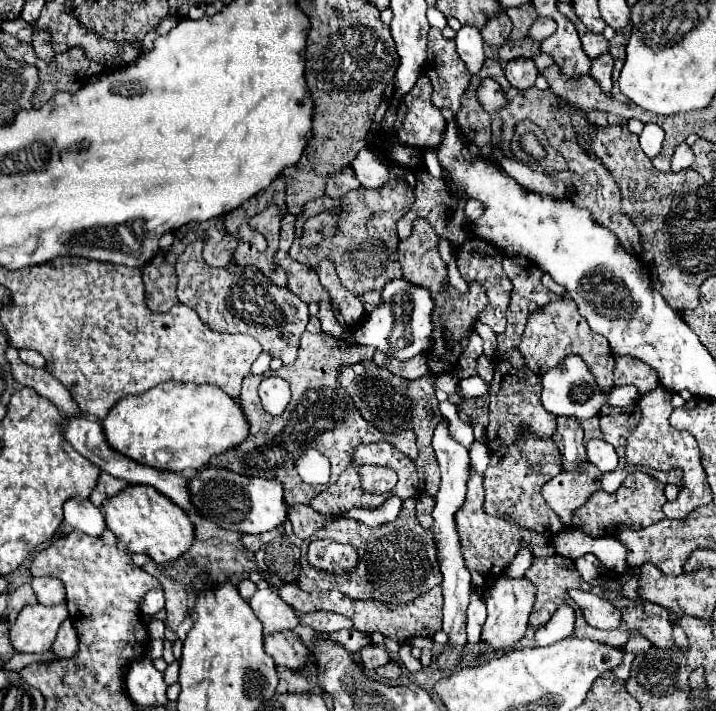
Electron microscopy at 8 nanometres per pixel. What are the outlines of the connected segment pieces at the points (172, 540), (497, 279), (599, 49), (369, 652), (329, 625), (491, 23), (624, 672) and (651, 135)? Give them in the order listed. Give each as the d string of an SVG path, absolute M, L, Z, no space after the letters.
M128 484L122 494L108 498L102 510L106 526L128 552L148 554L158 564L176 560L190 548L190 542L194 540L194 526L188 514L178 504L170 502L170 498L146 484Z
M474 250L458 270L466 282L484 286L488 306L478 314L478 320L488 324L496 334L502 334L502 330L506 330L506 310L512 292L512 284L502 270L502 254L490 256Z
M558 6L560 14L564 14L566 18L570 18L570 22L576 26L578 30L578 36L580 36L580 42L582 42L582 50L590 56L590 58L598 58L600 54L608 52L608 40L602 36L602 34L592 34L586 30L586 26L580 22L580 18L574 14L574 8L572 6Z
M368 644L360 650L360 656L362 656L362 664L368 668L368 670L376 670L384 664L390 662L390 654L384 646L376 646L376 644Z
M334 612L306 614L306 616L300 616L300 622L304 626L310 626L310 628L318 630L318 632L336 632L336 630L354 626L346 616L340 616L340 614L334 614Z
M496 14L482 28L482 38L486 44L500 48L510 38L510 30L512 30L512 22L510 22L508 14Z
M624 652L624 660L622 660L622 666L616 666L612 672L614 672L614 676L618 678L618 680L626 680L628 678L628 674L630 674L630 664L632 664L632 660L634 660L634 654L630 654L630 652Z
M652 122L644 124L644 130L640 134L640 148L648 158L654 158L660 154L662 140L664 140L664 130L658 124L652 124Z

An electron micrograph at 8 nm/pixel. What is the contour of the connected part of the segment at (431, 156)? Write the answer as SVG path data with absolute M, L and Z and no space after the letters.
M436 147L424 151L424 164L426 168L429 168L429 174L437 178L442 176L442 168L438 162Z

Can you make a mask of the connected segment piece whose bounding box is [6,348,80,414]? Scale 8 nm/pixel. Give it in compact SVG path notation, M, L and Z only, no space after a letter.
M8 348L6 350L6 360L10 362L12 368L12 376L16 382L20 382L22 386L34 388L38 394L42 394L44 398L48 398L50 402L54 402L54 406L58 406L62 410L62 414L78 414L78 404L72 400L72 396L68 394L68 390L54 380L48 370L44 368L30 368L28 364L24 364L18 358L18 350L16 348Z

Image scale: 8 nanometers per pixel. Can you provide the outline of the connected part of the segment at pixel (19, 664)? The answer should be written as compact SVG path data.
M15 652L14 656L6 662L6 670L16 670L19 672L22 668L34 664L34 662L48 662L48 660L54 660L54 652L48 652L48 654L25 654Z

